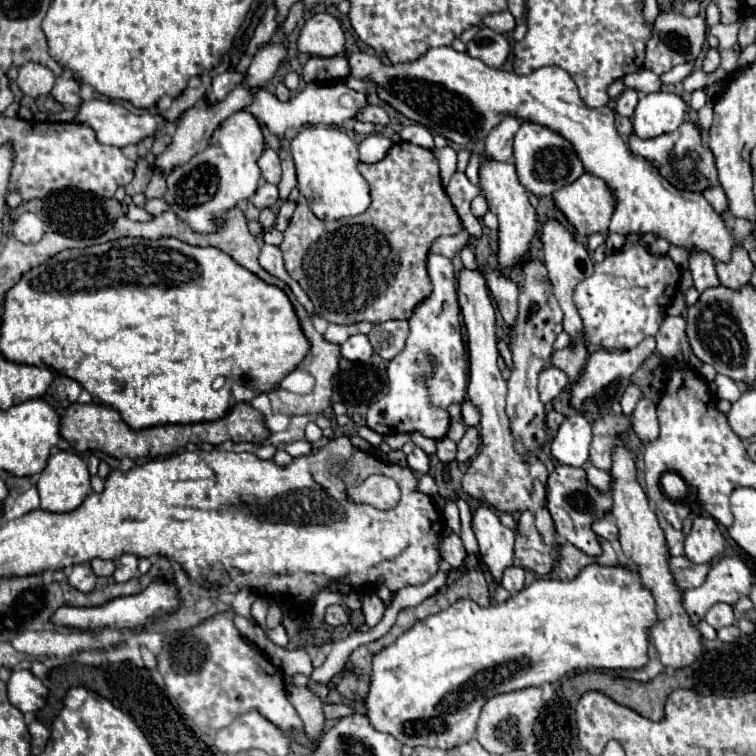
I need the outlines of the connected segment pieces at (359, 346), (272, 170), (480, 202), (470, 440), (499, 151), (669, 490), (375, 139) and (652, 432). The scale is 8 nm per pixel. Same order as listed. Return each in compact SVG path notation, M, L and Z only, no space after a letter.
M351 335L341 345L341 355L349 361L369 361L369 357L373 355L373 347L369 345L365 335Z
M265 147L265 151L261 153L259 157L259 169L261 169L261 175L267 183L279 183L281 179L281 165L279 165L279 155L271 149L271 147Z
M483 193L477 195L477 197L471 201L471 211L473 211L473 215L475 215L477 219L481 219L487 209L489 209L489 205L487 205L487 199L485 199Z
M469 429L463 439L457 443L457 457L455 461L457 463L465 463L469 461L479 449L479 435L477 435L477 429Z
M505 117L485 139L485 159L487 161L509 161L511 159L511 147L513 147L513 135L521 127L521 121L515 117Z
M667 471L661 477L661 487L663 487L663 493L671 501L685 501L691 495L691 487L687 487L687 483L683 481L683 477L677 475L677 473L673 473L673 471Z
M371 133L367 135L361 143L359 143L359 155L361 155L361 161L363 163L377 163L381 161L389 147L391 147L391 139L385 137L385 135L377 135L377 133Z
M641 397L633 415L631 415L631 427L641 443L651 443L659 437L659 425L657 425L657 413L655 405Z

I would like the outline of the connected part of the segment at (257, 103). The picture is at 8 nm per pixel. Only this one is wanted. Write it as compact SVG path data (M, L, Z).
M343 81L337 83L307 83L301 93L297 93L287 103L281 103L273 93L269 93L263 87L253 87L253 101L245 107L247 113L251 113L259 123L263 123L273 135L281 137L287 129L299 129L303 125L333 125L341 127L347 121L355 119L361 109L367 105L367 95L359 93L355 89L349 89Z

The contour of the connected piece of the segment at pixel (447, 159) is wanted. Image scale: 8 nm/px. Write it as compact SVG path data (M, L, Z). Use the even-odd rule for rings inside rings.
M435 147L433 153L435 153L437 161L439 161L441 183L443 183L443 187L447 187L449 181L451 181L451 177L453 177L453 173L457 171L457 153L455 153L455 149L451 149L451 147L443 147L443 149L437 149L437 147Z

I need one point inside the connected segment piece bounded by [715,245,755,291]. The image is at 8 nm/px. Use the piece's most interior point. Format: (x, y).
(736, 273)

